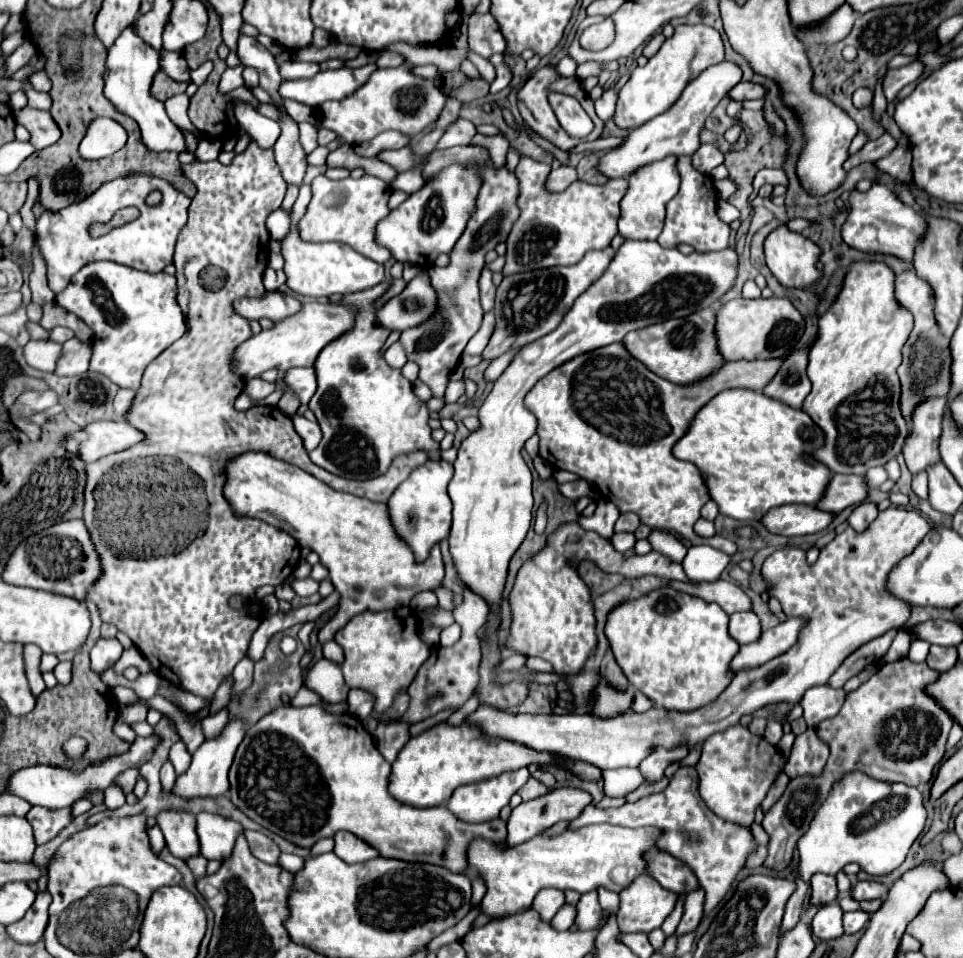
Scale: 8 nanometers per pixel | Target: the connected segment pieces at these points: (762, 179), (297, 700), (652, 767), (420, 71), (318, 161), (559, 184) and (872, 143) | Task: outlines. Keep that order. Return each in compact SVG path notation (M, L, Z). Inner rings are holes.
M764 168L757 172L753 180L753 193L749 200L753 200L758 195L758 190L765 184L788 186L788 178L782 169Z
M300 690L300 692L290 700L290 706L294 706L294 708L298 708L298 706L312 706L312 704L324 704L324 702L320 700L318 694L314 694L314 692L310 692L310 690Z
M656 748L648 758L642 760L640 772L646 782L656 782L664 776L664 770L668 764L678 762L688 756L688 748Z
M410 66L410 72L412 72L414 76L424 78L424 80L432 80L432 78L436 78L438 68L436 68L436 66Z
M316 148L312 154L308 154L308 156L306 156L306 160L308 160L308 164L310 164L310 166L324 166L324 164L326 164L328 154L330 154L330 150L328 150L328 148Z
M560 166L560 168L554 168L548 174L546 188L548 188L548 192L562 192L572 182L576 182L576 170L574 168L568 168L568 166Z
M885 131L880 138L868 141L864 149L861 148L855 154L850 155L844 162L843 168L849 171L861 163L875 163L876 160L888 155L896 145L896 140Z

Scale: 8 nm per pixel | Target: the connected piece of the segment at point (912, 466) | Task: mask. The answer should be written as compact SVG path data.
M930 398L914 410L912 414L914 432L902 448L906 466L912 474L926 472L926 468L940 462L938 442L942 436L944 410L946 398Z

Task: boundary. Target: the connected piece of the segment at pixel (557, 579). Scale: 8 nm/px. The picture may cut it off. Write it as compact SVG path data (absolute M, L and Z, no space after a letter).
M562 524L554 534L548 536L548 544L542 552L532 556L518 572L514 588L510 592L510 610L512 624L510 634L506 638L506 648L512 648L524 656L538 656L548 660L558 674L578 674L590 654L598 646L596 636L596 618L592 606L592 594L588 586L578 576L576 568L568 562L580 560L596 560L604 562L604 566L618 566L618 572L636 578L636 576L664 576L670 580L688 580L682 566L668 560L658 552L650 552L646 556L630 556L624 558L614 550L610 540L602 538L596 532L588 532L578 524Z

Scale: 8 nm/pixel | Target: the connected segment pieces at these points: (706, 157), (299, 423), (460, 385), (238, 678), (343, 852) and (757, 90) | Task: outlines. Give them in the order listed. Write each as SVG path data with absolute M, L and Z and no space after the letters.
M700 144L700 148L692 154L692 166L702 174L710 174L712 168L716 168L723 162L724 154L712 144Z
M294 414L290 418L292 418L292 422L296 422L296 432L302 436L304 446L308 446L308 450L312 450L320 442L320 436L322 436L318 422L310 422L300 414Z
M464 380L450 382L446 388L446 404L456 404L462 394L464 394Z
M244 656L236 664L236 668L232 672L232 676L234 676L234 690L232 690L232 694L240 694L242 690L246 690L252 684L252 668L254 668L254 662L248 656Z
M338 832L334 836L336 846L334 846L334 854L338 858L342 858L348 864L356 864L356 862L368 862L372 858L378 856L376 848L372 848L370 844L366 844L364 840L360 840L358 836L350 834L350 832Z
M740 82L728 92L728 98L736 100L736 102L754 100L754 98L762 98L762 96L764 96L764 88L758 84L750 84L750 82Z

